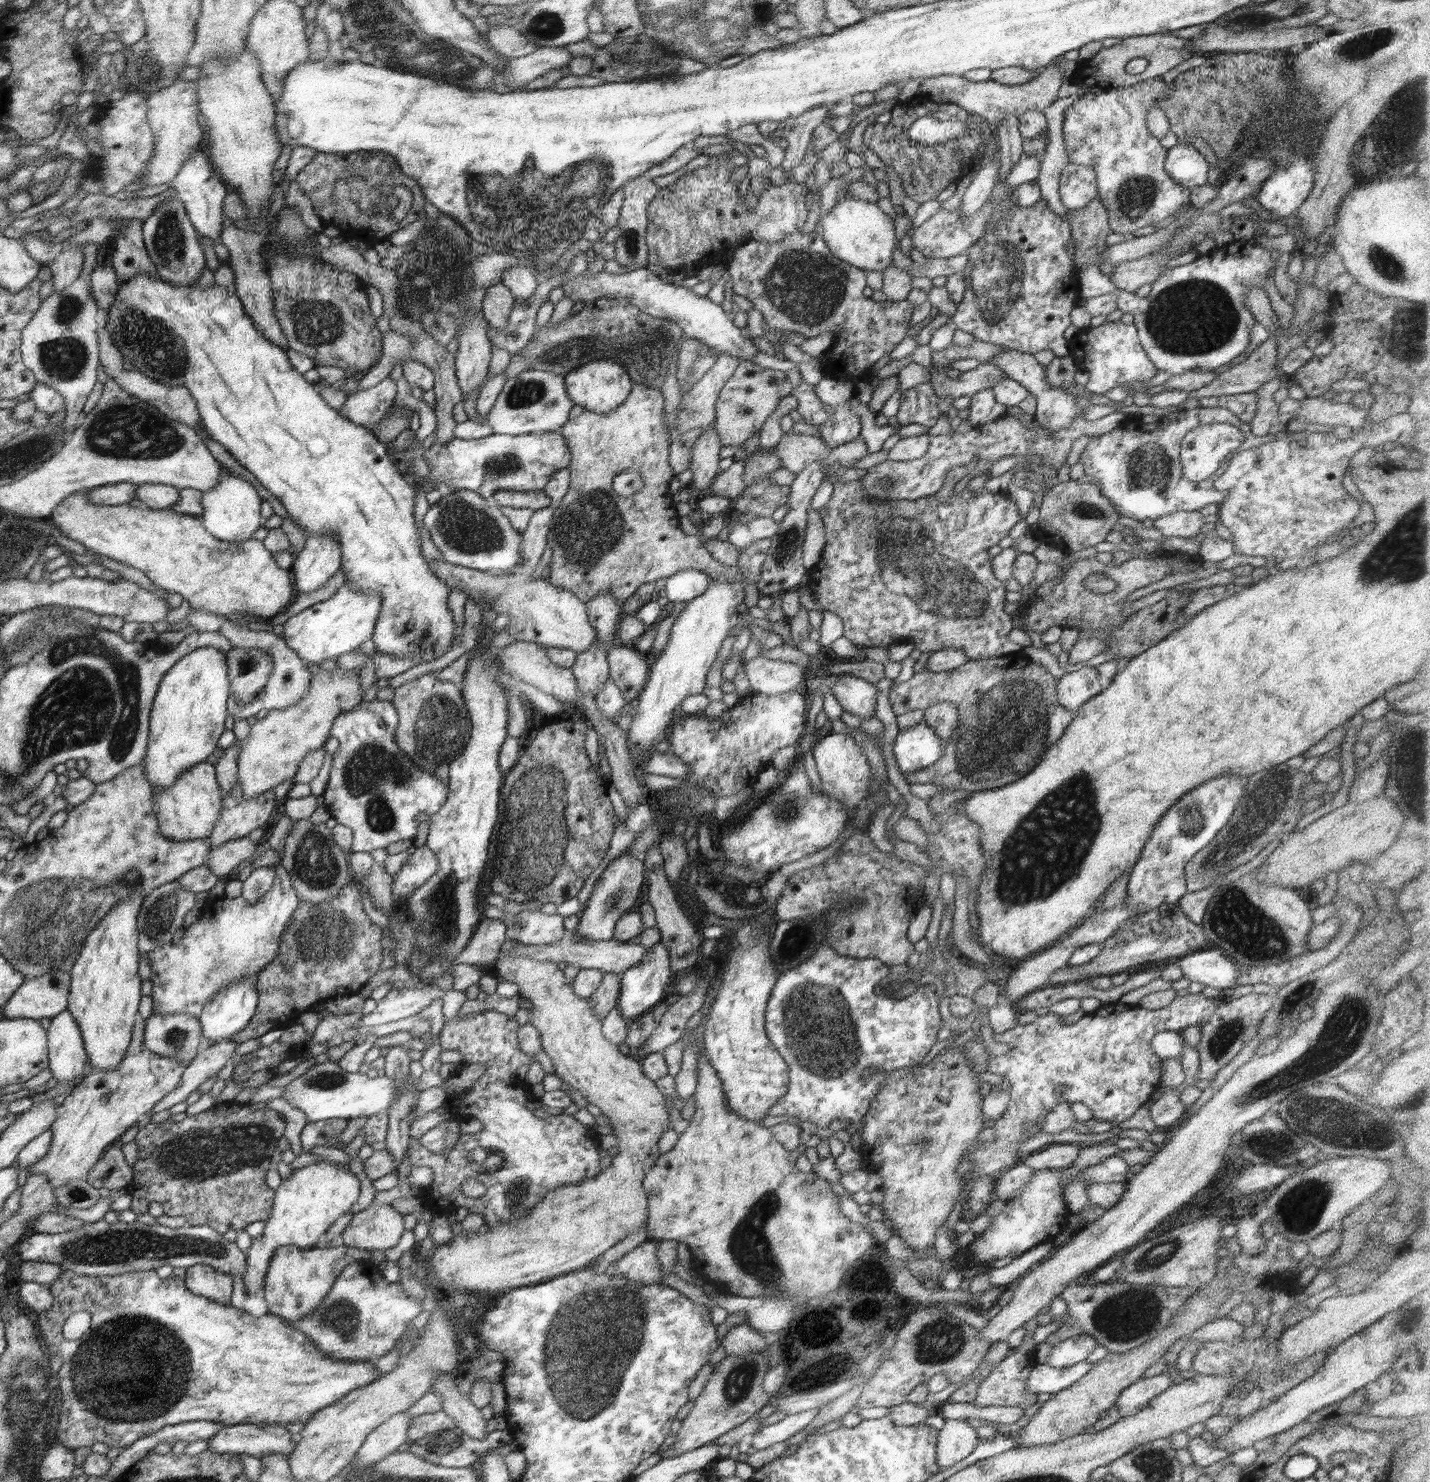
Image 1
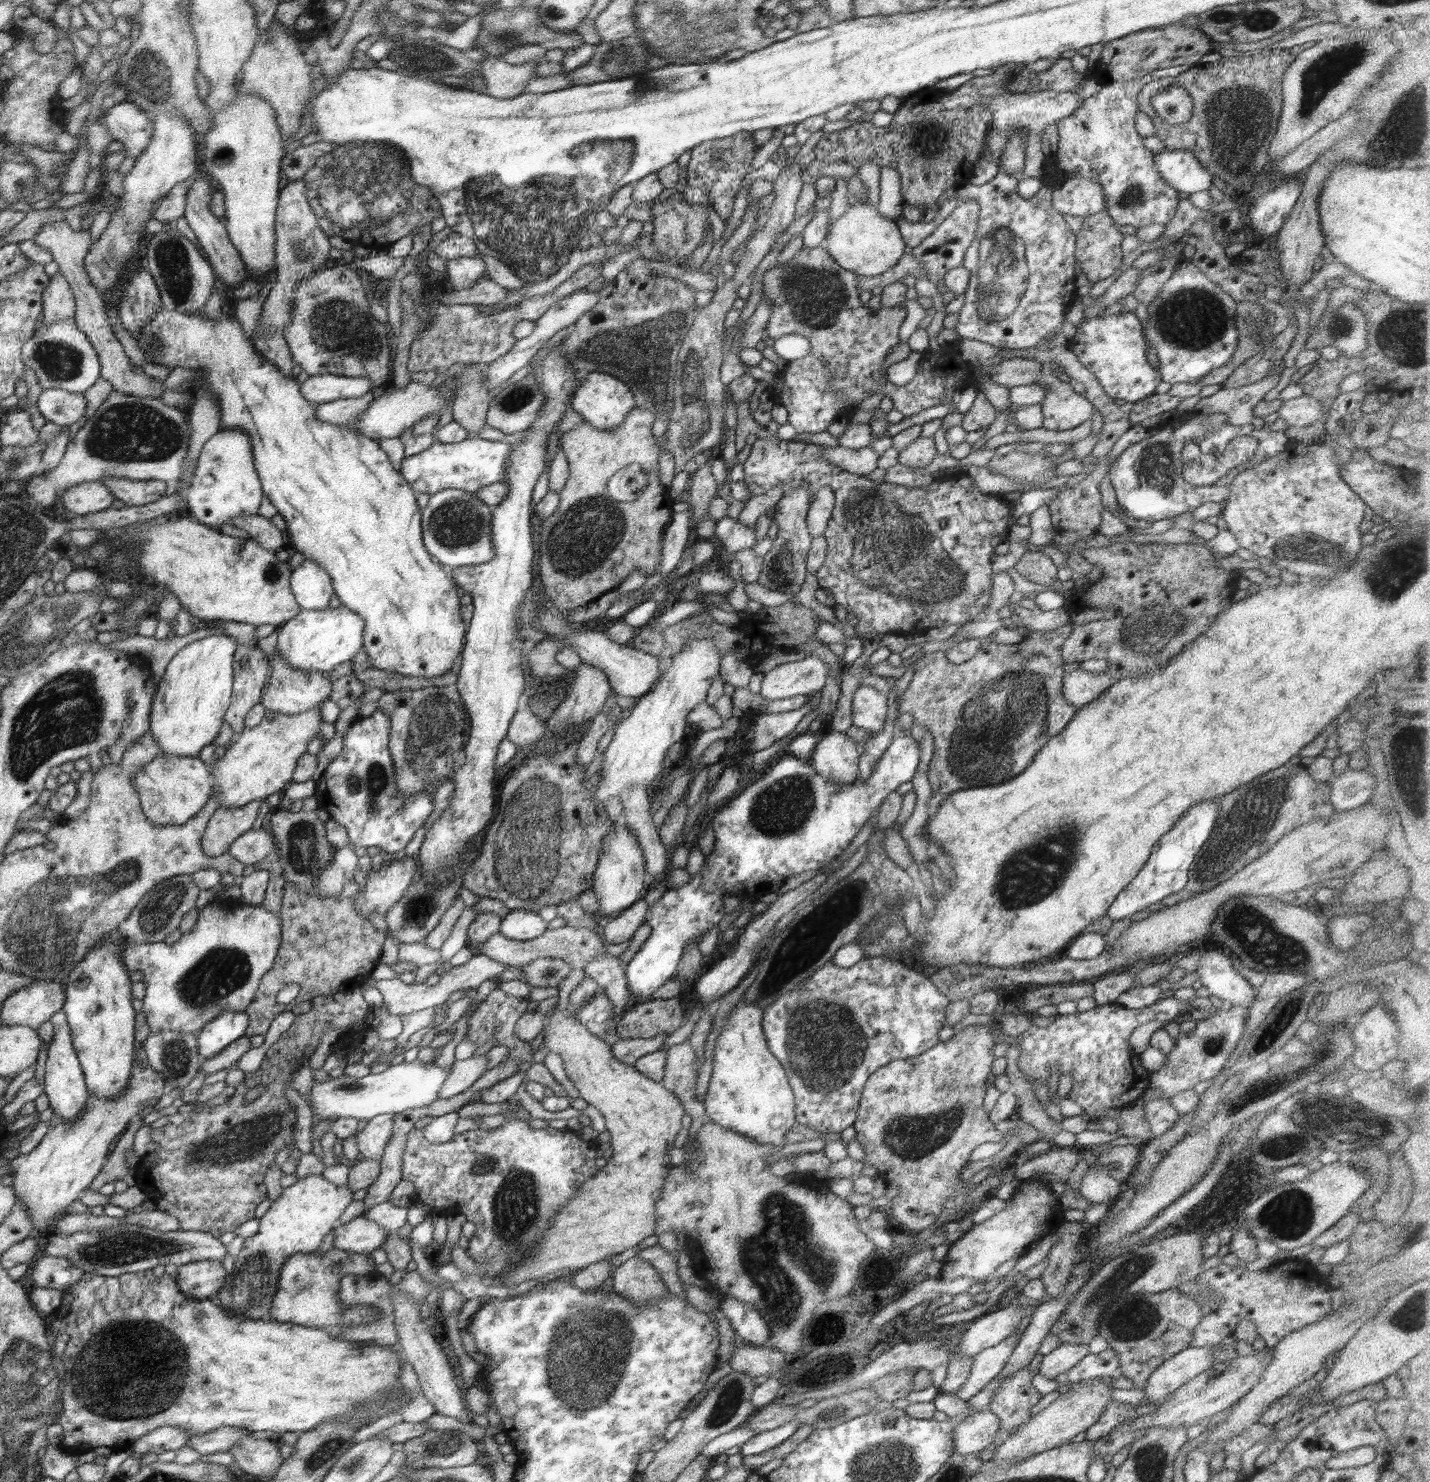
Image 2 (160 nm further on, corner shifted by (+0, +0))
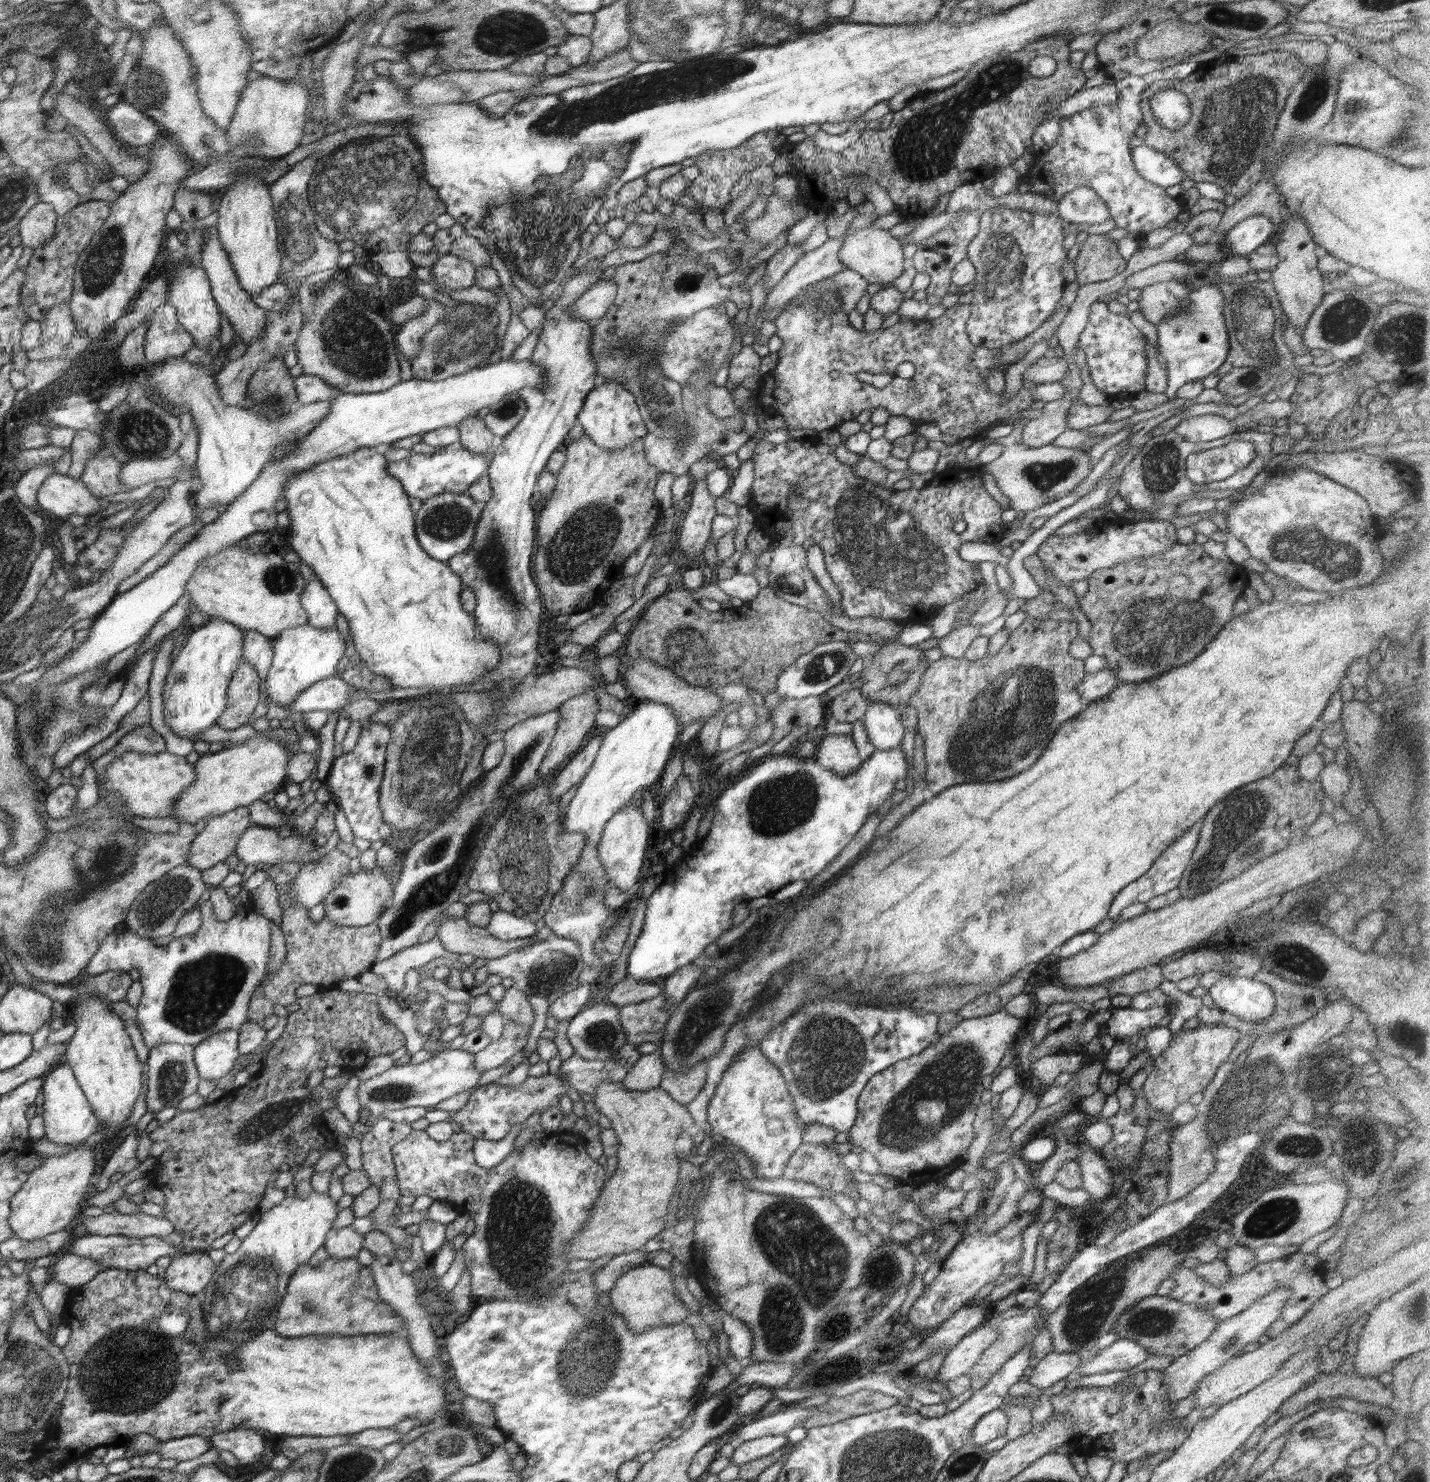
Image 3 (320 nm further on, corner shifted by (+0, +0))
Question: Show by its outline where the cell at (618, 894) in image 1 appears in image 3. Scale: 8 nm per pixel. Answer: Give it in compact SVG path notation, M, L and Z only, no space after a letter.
M638 792L606 823L599 842L599 855L610 882L626 893L630 888L635 889L635 884L640 880L640 870L644 866L646 848L648 848L648 834L653 829L642 815L642 807L638 802L640 796L641 792Z

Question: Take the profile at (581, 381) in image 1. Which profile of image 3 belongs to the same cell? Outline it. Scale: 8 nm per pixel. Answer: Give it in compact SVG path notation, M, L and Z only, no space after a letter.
M599 380L599 383L589 392L580 414L580 421L586 436L606 451L624 449L636 439L642 439L648 434L635 396L622 383L614 380Z

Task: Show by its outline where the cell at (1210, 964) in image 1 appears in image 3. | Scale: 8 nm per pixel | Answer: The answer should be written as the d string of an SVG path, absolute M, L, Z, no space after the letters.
M1222 977L1208 992L1216 1007L1253 1026L1267 1019L1277 1005L1273 991L1255 978Z

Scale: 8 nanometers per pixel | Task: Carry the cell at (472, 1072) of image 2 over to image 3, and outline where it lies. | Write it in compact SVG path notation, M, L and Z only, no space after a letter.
M506 1019L502 1036L474 1056L474 1065L481 1074L491 1068L506 1065L510 1058L525 1048L530 1030L531 1026Z

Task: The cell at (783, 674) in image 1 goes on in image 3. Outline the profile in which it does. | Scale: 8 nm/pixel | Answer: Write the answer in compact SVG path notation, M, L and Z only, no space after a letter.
M832 641L815 646L808 654L803 654L797 658L794 664L784 669L778 675L777 685L774 692L783 698L806 698L807 696L820 696L829 688L847 680L848 672L858 655L852 651L851 642Z

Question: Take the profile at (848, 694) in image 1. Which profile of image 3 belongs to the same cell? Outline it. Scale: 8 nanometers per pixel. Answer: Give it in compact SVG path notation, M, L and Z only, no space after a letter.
M869 702L862 722L876 749L890 750L901 746L906 727L898 707L885 702Z

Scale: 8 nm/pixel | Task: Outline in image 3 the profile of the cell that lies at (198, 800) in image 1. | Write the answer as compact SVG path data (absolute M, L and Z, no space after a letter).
M128 751L116 756L97 776L97 785L108 792L119 794L133 816L142 818L162 818L173 816L173 804L177 798L196 780L194 765L186 757L171 753L141 753Z

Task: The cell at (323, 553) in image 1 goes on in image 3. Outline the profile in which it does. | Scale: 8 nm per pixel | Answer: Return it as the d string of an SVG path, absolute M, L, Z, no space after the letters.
M312 580L308 583L302 594L302 604L309 613L309 624L314 628L328 630L336 624L336 616L340 613L337 603L330 596L329 590L322 585L320 580Z

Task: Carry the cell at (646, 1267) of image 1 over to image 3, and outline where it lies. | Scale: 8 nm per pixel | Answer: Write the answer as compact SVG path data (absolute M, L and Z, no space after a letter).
M652 1264L638 1265L622 1273L616 1284L609 1290L611 1306L620 1316L623 1316L627 1327L636 1334L647 1328L658 1328L662 1324L686 1321L691 1311L683 1306L678 1297L678 1288L674 1287L673 1272L664 1267Z

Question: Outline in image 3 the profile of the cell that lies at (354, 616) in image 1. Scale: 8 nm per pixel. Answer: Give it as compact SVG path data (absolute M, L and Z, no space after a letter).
M306 623L288 628L272 639L273 659L264 679L264 692L278 706L288 708L301 696L301 692L321 680L338 675L338 662L344 656L346 645L335 626L324 630Z

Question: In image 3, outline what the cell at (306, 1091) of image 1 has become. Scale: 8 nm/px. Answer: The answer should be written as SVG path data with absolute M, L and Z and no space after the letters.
M446 1049L438 1056L422 1064L394 1066L382 1074L372 1077L358 1085L358 1100L362 1107L369 1110L373 1119L378 1118L385 1110L400 1110L409 1106L423 1106L433 1109L447 1098L475 1090L479 1086L481 1072L474 1065L475 1054L464 1050Z

